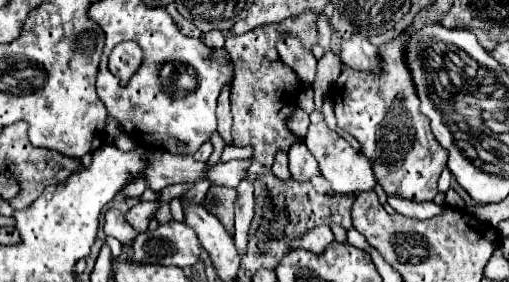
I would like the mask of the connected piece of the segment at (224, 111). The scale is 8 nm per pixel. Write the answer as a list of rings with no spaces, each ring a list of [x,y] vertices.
[[[226,84],[220,92],[218,98],[218,132],[224,138],[226,144],[232,144],[230,136],[230,126],[232,126],[232,114],[230,114],[230,84]]]

